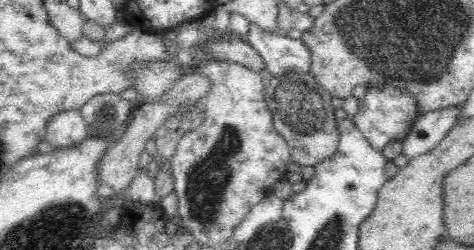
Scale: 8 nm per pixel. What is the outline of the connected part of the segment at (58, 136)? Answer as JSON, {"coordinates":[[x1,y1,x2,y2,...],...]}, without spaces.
{"coordinates":[[79,108,53,114,45,128,45,138,54,148,73,146,73,142,83,142,83,138,89,134]]}

